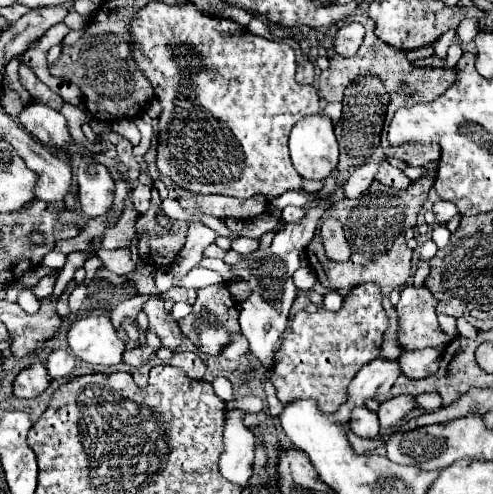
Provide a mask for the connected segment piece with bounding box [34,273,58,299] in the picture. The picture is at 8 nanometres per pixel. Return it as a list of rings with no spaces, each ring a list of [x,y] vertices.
[[[54,273],[54,275],[46,275],[46,277],[42,277],[40,283],[38,283],[36,289],[34,289],[34,295],[36,295],[38,299],[52,295],[52,291],[54,291],[54,283],[56,283],[56,277],[58,277],[56,273]]]

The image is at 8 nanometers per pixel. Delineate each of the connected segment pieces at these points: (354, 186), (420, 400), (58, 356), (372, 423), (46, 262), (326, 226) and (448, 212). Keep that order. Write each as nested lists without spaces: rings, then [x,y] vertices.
[[[374,159],[374,161],[368,161],[368,163],[360,165],[360,167],[344,181],[344,185],[342,185],[344,195],[346,195],[346,197],[358,197],[360,193],[364,193],[364,191],[370,187],[370,183],[374,181],[374,175],[378,173],[380,163],[382,163],[380,159]]]
[[[428,393],[428,395],[418,395],[414,397],[414,411],[436,411],[440,409],[440,395]]]
[[[62,349],[54,351],[48,357],[48,361],[46,361],[46,369],[48,369],[48,373],[50,373],[52,379],[64,379],[64,377],[68,377],[74,371],[74,367],[76,367],[74,355],[70,355],[68,351],[62,351]]]
[[[360,407],[354,409],[354,413],[350,415],[350,429],[354,431],[354,435],[364,437],[364,439],[374,439],[380,433],[380,425],[378,425],[378,417],[374,411]]]
[[[50,251],[50,253],[42,259],[42,265],[44,265],[44,267],[50,267],[50,269],[62,269],[62,267],[64,267],[64,261],[66,261],[66,255],[64,255],[64,253]]]
[[[332,217],[326,219],[320,228],[320,235],[330,259],[346,261],[350,257],[352,251],[340,221]]]
[[[442,199],[434,203],[432,211],[434,211],[434,215],[436,215],[436,221],[440,221],[440,223],[448,223],[452,217],[460,215],[460,211],[456,209],[454,203],[450,203],[450,201],[442,201]]]

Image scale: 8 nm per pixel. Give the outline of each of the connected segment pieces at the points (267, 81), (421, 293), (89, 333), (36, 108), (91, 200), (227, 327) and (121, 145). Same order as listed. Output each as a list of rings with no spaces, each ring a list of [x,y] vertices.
[[[150,1],[138,17],[130,23],[130,33],[134,41],[134,59],[140,65],[142,73],[146,79],[154,85],[156,89],[156,99],[162,105],[162,115],[160,115],[160,133],[158,133],[158,169],[160,173],[168,175],[176,185],[186,185],[192,193],[220,193],[220,195],[230,195],[230,197],[240,197],[248,199],[252,195],[264,195],[266,199],[274,199],[276,195],[282,195],[284,191],[304,191],[302,189],[302,175],[296,173],[296,169],[290,163],[290,153],[288,153],[288,135],[290,129],[296,125],[298,119],[304,115],[314,115],[320,111],[320,93],[314,85],[300,85],[296,81],[296,55],[294,49],[280,39],[262,39],[246,33],[244,27],[236,25],[234,21],[220,19],[220,17],[210,17],[202,11],[198,11],[190,1],[186,1],[182,7],[170,7],[166,3]]]
[[[404,287],[396,305],[398,313],[398,345],[404,351],[438,347],[444,349],[450,337],[440,329],[436,321],[436,301],[432,293],[422,287]]]
[[[88,315],[74,321],[66,339],[72,353],[92,365],[118,365],[126,349],[106,315]]]
[[[32,101],[30,105],[24,107],[18,119],[22,127],[46,147],[56,147],[66,151],[72,145],[68,123],[56,109]]]
[[[86,157],[78,169],[78,201],[88,217],[106,215],[114,201],[114,179],[108,169],[94,159]]]
[[[216,283],[204,289],[198,289],[198,299],[192,305],[192,313],[188,317],[184,317],[178,325],[182,329],[182,333],[202,351],[202,353],[210,353],[210,355],[218,355],[220,349],[228,343],[230,333],[240,331],[238,327],[238,309],[236,303],[228,291],[226,283]]]
[[[122,138],[116,145],[118,161],[124,165],[124,169],[126,169],[126,171],[136,169],[136,171],[140,171],[140,173],[142,173],[142,167],[134,167],[134,165],[136,165],[136,157],[133,155],[133,148],[133,145],[130,145],[126,138]]]

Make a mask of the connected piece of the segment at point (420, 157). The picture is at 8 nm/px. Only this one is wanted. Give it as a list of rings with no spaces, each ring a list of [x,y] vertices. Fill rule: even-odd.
[[[384,127],[384,139],[382,139],[382,147],[384,147],[384,153],[386,157],[398,157],[402,159],[404,163],[412,165],[412,167],[420,167],[420,165],[426,165],[430,161],[438,161],[440,157],[440,149],[438,145],[424,145],[424,147],[410,147],[410,145],[404,145],[404,149],[392,149],[386,141],[386,127]]]

